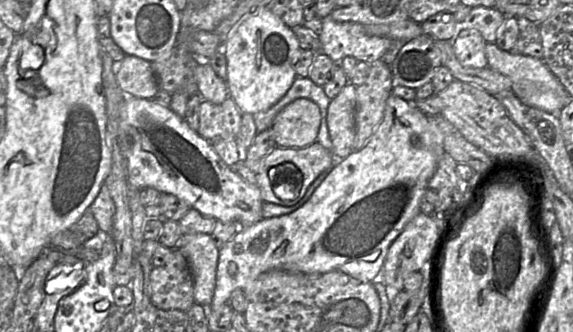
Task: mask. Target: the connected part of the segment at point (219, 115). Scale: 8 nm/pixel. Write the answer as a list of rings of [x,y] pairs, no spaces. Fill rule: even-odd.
[[[231,96],[221,104],[202,100],[197,133],[208,141],[237,140],[241,119],[242,113]]]

